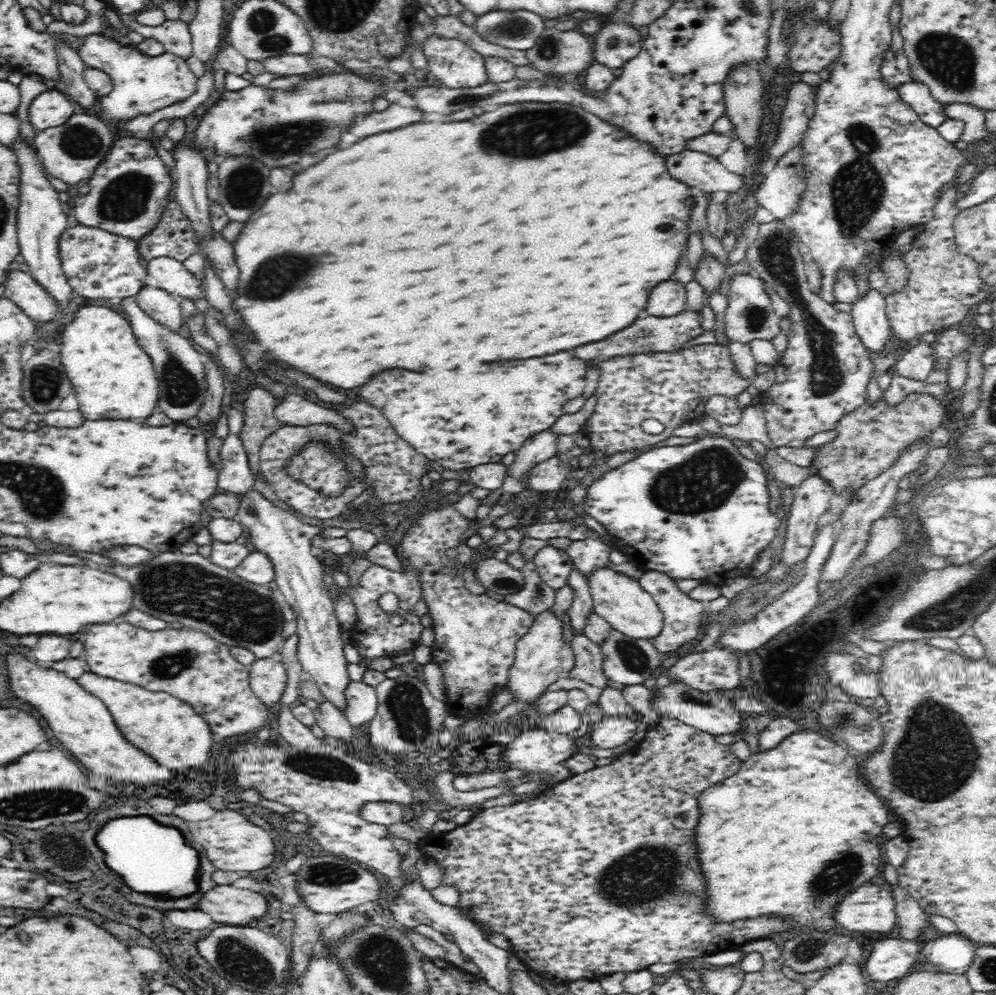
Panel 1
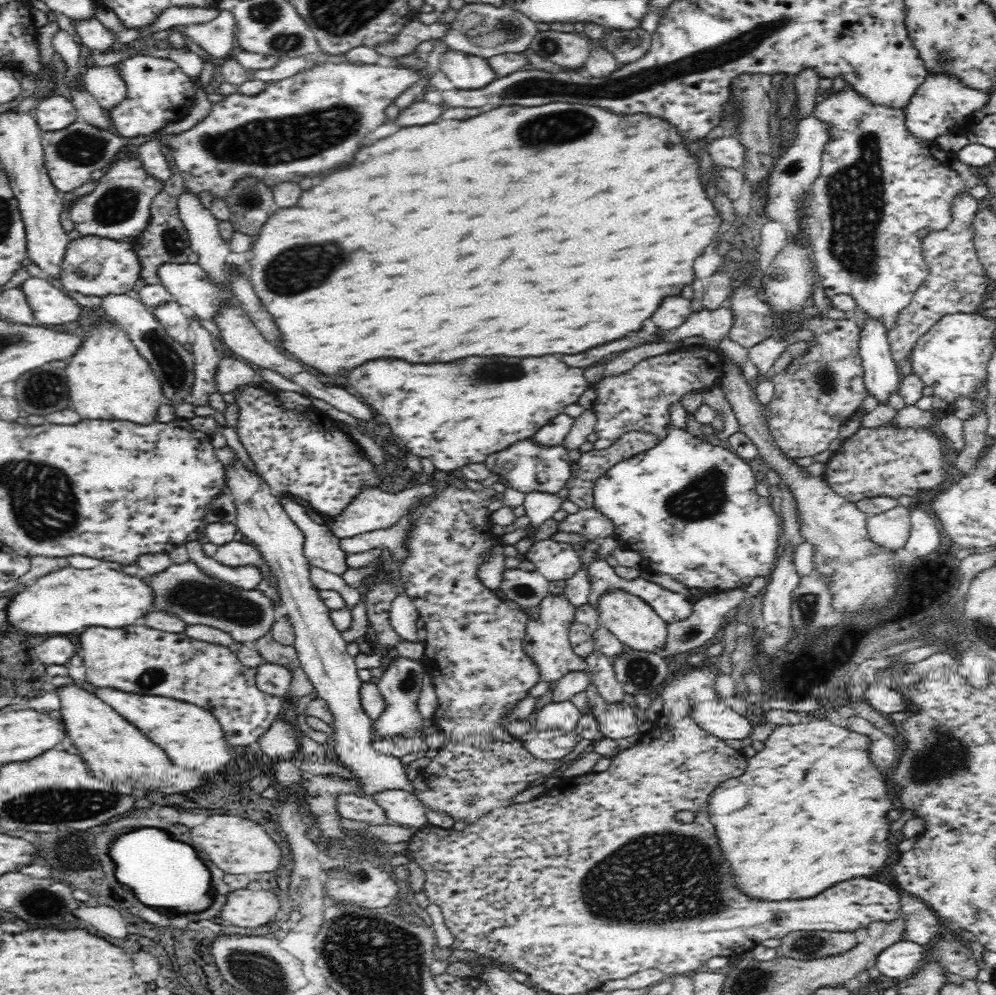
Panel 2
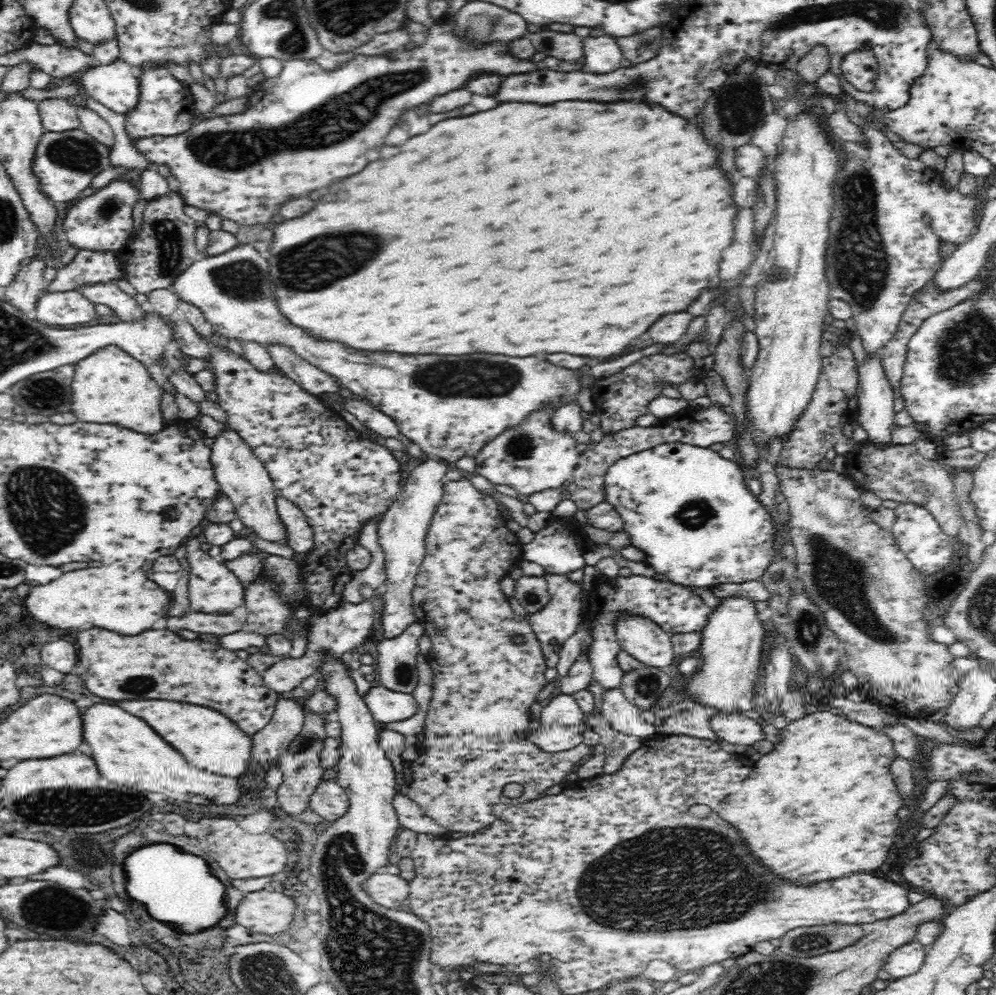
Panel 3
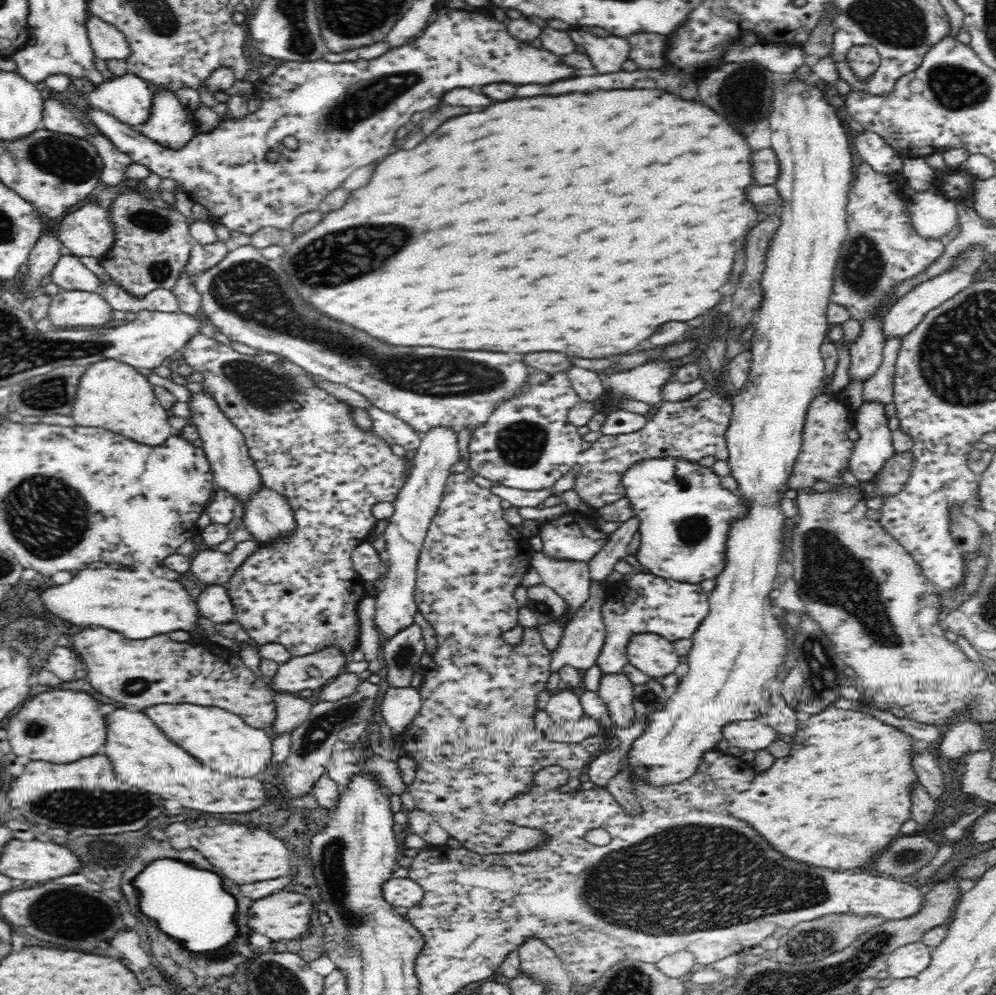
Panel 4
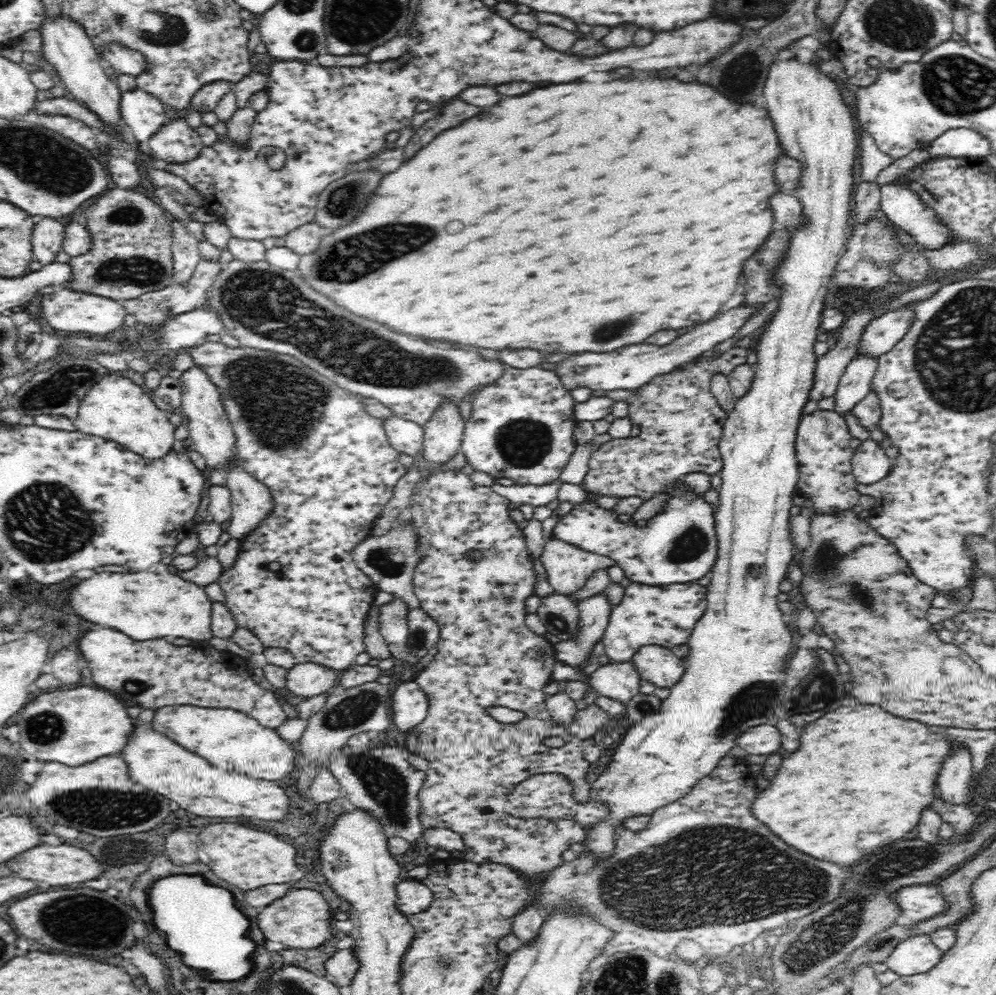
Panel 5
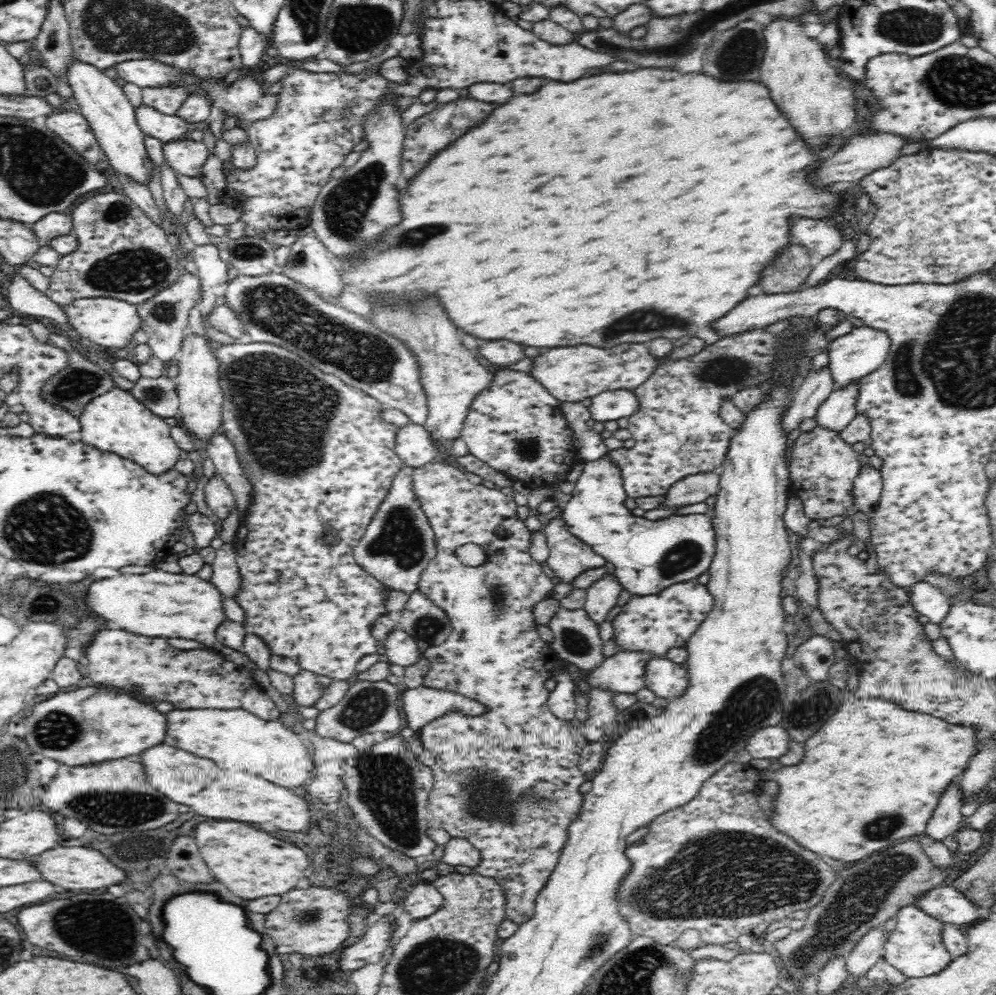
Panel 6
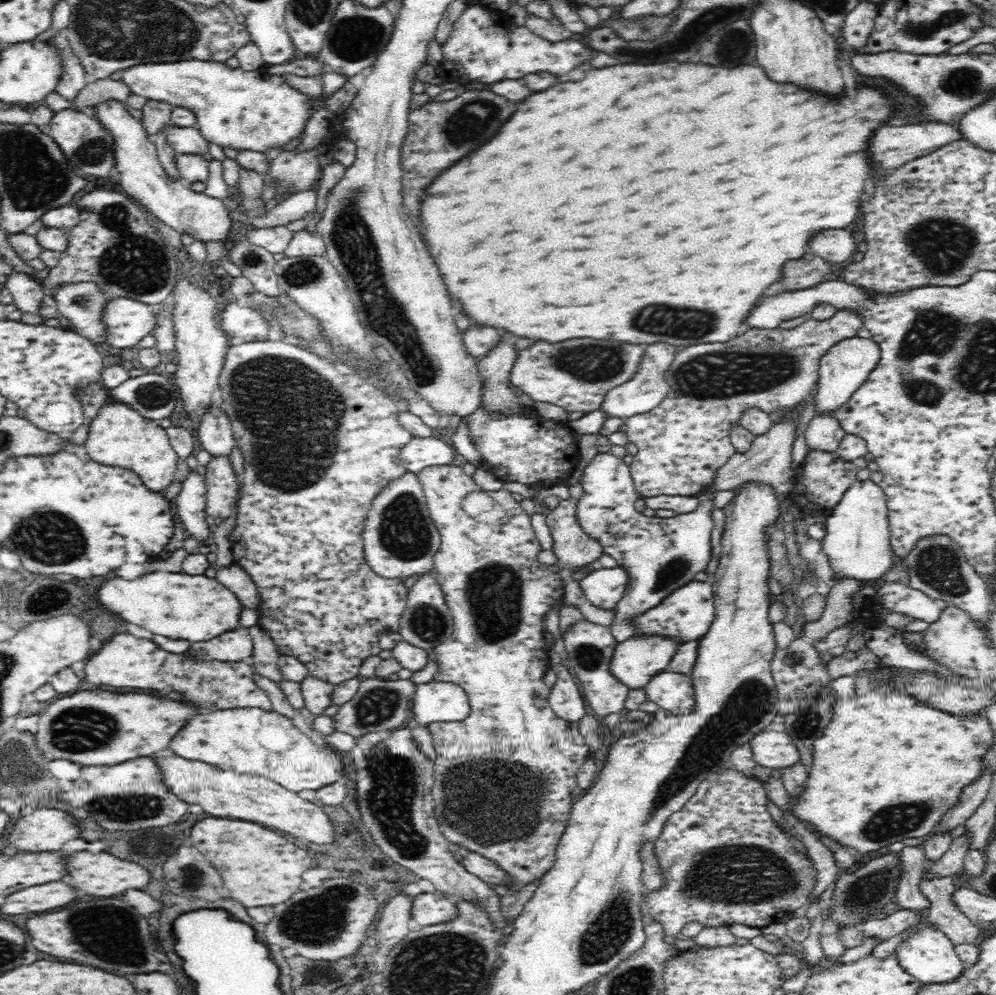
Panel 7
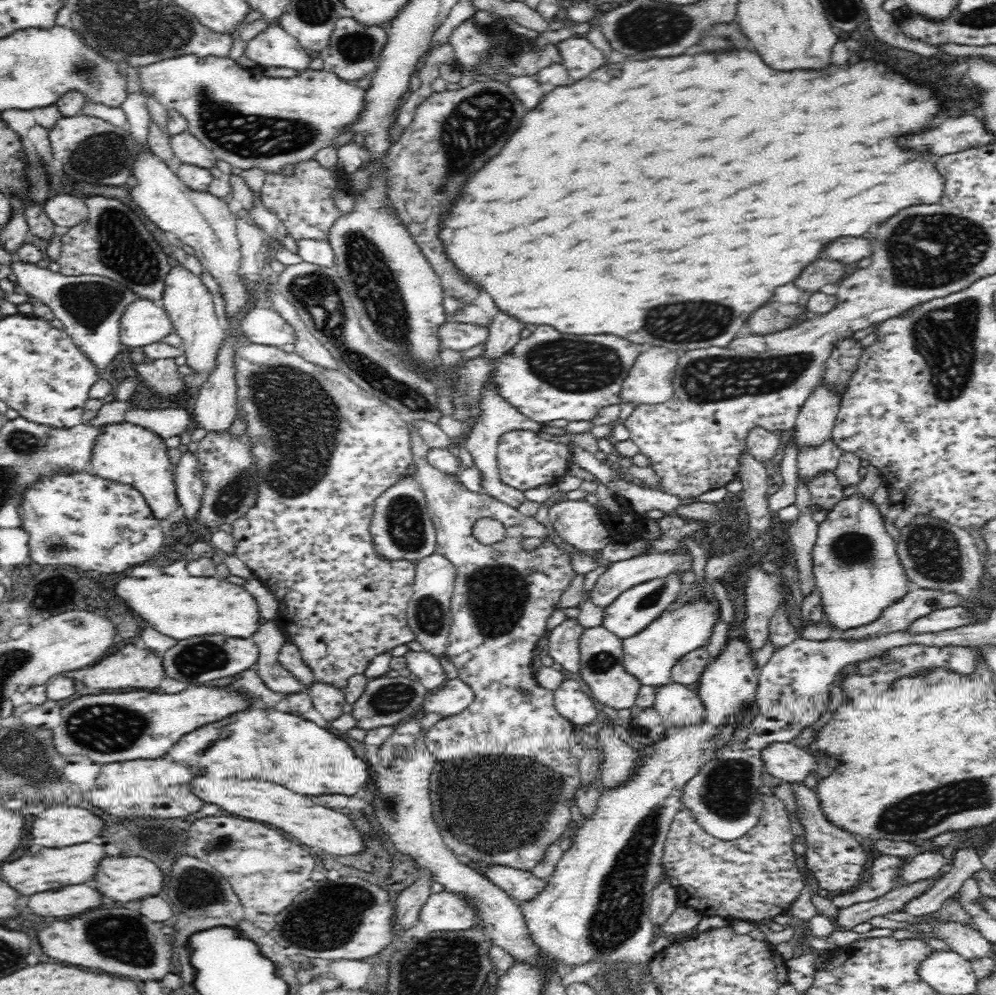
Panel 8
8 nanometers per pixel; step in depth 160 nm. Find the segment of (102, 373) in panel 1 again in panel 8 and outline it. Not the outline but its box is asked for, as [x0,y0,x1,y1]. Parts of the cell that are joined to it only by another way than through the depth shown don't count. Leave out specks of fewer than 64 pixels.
[90,422,178,521]

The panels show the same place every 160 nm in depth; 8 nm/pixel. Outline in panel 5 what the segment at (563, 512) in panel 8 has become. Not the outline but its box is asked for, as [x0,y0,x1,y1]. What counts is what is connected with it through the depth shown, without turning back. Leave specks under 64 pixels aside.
[538,537,617,596]

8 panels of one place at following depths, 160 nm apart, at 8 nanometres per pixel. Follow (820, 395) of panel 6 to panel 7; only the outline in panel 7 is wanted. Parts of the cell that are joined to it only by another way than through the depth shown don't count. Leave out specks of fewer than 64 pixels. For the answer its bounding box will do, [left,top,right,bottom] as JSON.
[695,414,799,496]

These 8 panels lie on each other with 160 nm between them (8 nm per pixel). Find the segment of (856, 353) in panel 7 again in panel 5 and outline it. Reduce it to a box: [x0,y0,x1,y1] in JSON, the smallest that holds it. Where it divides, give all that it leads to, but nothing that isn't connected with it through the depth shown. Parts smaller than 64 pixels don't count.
[858,301,918,358]

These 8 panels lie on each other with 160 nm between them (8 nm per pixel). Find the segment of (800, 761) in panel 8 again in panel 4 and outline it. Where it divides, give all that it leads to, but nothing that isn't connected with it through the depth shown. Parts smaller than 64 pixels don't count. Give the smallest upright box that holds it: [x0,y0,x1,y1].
[722,719,779,756]

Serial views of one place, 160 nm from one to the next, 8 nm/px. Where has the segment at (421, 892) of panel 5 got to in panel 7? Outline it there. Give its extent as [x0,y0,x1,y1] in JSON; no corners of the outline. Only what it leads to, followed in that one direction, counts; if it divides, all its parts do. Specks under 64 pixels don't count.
[410,892,458,927]

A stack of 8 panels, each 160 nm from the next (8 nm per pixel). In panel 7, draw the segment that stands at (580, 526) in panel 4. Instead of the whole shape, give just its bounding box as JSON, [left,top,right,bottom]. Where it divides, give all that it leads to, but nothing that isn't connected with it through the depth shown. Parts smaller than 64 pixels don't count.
[576,453,715,644]

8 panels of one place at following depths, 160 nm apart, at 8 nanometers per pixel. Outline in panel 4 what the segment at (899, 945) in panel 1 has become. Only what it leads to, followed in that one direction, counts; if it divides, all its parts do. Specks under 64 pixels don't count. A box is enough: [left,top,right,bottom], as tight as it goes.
[885,940,931,979]

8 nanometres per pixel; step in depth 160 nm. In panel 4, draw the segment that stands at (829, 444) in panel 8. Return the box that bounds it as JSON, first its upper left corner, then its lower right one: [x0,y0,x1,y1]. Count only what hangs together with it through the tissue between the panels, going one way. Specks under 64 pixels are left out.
[831,160,961,380]

